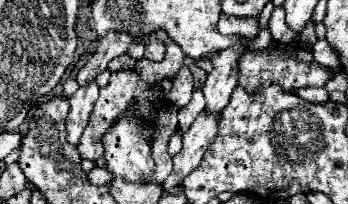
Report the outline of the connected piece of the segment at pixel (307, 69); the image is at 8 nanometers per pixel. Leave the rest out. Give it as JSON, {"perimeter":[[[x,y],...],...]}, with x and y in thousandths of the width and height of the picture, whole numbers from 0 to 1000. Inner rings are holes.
{"perimeter":[[[704,255],[693,284],[687,284],[687,402],[681,422],[698,431],[710,461],[733,461],[750,412],[761,402],[784,402],[784,412],[802,412],[819,451],[848,451],[859,431],[876,431],[876,422],[928,422],[940,392],[951,382],[951,363],[940,363],[934,333],[922,333],[911,304],[899,314],[871,314],[859,294],[848,294],[842,275],[813,275],[802,255]]]}

